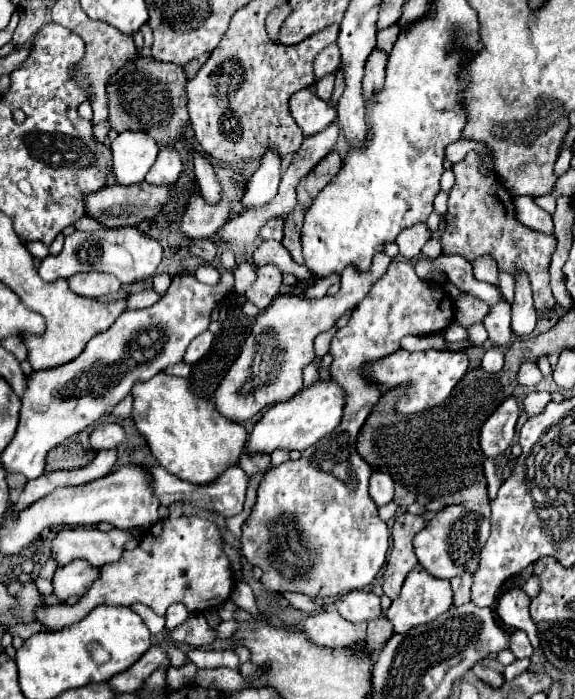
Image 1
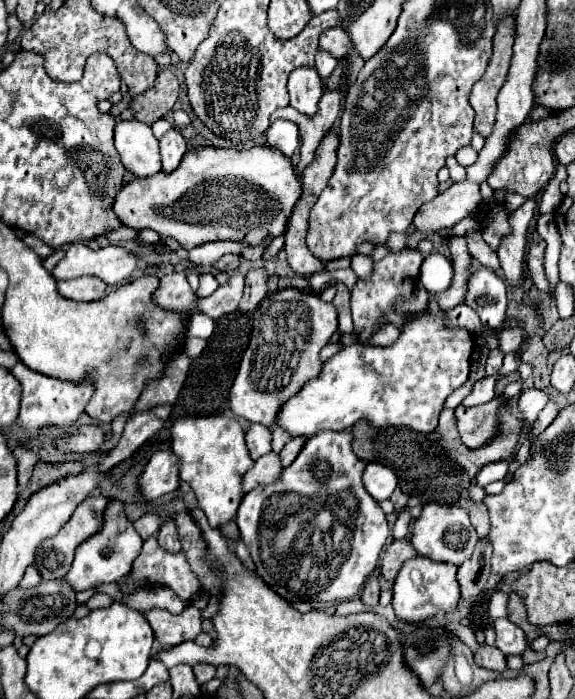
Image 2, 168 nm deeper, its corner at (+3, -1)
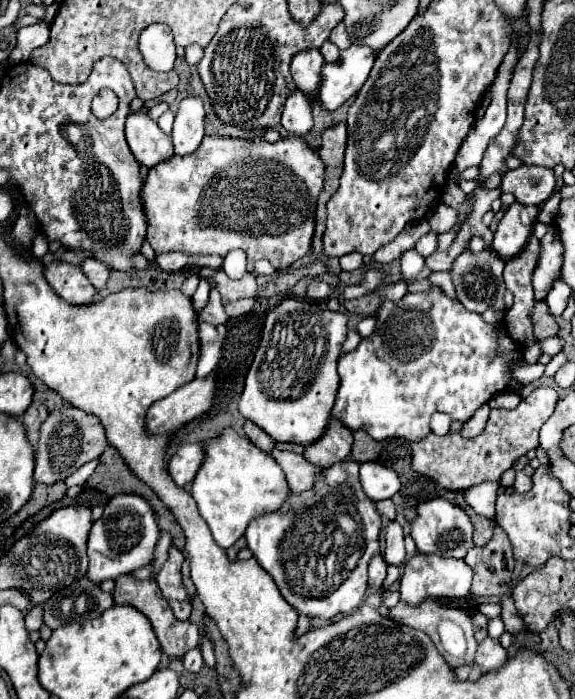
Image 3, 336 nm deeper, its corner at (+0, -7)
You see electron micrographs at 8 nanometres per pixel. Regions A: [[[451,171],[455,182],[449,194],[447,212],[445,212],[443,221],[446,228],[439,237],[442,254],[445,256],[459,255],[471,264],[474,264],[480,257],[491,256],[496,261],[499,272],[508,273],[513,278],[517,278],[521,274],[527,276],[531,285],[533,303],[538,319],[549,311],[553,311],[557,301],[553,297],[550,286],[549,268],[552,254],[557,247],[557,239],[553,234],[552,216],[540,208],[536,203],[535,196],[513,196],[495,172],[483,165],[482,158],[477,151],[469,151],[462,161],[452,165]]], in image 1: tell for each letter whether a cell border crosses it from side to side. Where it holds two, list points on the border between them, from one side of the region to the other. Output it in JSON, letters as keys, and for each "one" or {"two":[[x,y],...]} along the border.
{"A":{"two":[[514,196],[514,215],[526,226],[552,234]]}}

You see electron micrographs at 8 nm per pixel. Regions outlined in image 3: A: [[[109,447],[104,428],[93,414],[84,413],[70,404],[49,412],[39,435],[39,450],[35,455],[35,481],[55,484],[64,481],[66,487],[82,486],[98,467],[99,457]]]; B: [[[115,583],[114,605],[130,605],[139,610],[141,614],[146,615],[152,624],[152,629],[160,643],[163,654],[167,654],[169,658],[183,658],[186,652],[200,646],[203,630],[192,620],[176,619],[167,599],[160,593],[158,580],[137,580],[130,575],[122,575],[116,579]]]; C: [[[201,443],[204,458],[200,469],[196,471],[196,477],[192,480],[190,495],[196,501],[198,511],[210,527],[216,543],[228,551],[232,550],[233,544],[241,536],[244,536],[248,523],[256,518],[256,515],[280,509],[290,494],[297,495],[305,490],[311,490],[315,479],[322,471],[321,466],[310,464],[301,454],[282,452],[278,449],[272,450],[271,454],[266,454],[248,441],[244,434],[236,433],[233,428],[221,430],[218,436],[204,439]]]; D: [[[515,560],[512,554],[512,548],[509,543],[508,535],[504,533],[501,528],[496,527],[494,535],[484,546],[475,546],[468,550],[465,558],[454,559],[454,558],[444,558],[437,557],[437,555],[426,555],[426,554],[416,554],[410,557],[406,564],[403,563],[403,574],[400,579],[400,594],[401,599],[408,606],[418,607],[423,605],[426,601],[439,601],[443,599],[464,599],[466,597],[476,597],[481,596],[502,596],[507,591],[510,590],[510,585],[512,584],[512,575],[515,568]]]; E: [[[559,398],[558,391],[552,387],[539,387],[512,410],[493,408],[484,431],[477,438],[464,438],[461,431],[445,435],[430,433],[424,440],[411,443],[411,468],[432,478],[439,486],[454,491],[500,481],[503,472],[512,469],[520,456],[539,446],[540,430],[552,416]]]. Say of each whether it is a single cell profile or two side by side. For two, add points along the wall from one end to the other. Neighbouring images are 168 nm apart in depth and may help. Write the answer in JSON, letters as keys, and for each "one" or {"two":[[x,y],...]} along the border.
{"A":{"two":[[98,459],[94,457],[84,462],[70,473],[65,480]]},"B":"one","C":{"two":[[271,454],[271,457],[283,472],[285,484],[290,493]]},"D":{"two":[[463,559],[472,570],[472,581],[468,592],[470,596]]},"E":"one"}

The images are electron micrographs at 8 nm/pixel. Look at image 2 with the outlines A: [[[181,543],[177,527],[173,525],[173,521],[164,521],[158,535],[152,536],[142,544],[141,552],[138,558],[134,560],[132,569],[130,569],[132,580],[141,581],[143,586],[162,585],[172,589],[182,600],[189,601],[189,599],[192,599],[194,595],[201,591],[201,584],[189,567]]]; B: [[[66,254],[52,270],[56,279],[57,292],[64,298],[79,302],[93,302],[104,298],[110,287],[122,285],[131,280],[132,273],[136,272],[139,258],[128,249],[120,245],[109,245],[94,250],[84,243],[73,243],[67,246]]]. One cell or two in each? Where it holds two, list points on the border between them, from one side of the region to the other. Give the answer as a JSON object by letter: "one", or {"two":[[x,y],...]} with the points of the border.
{"A":{"two":[[158,535],[157,543],[166,551],[182,551]]},"B":{"two":[[56,280],[80,275],[92,275],[102,279],[110,286]]}}

